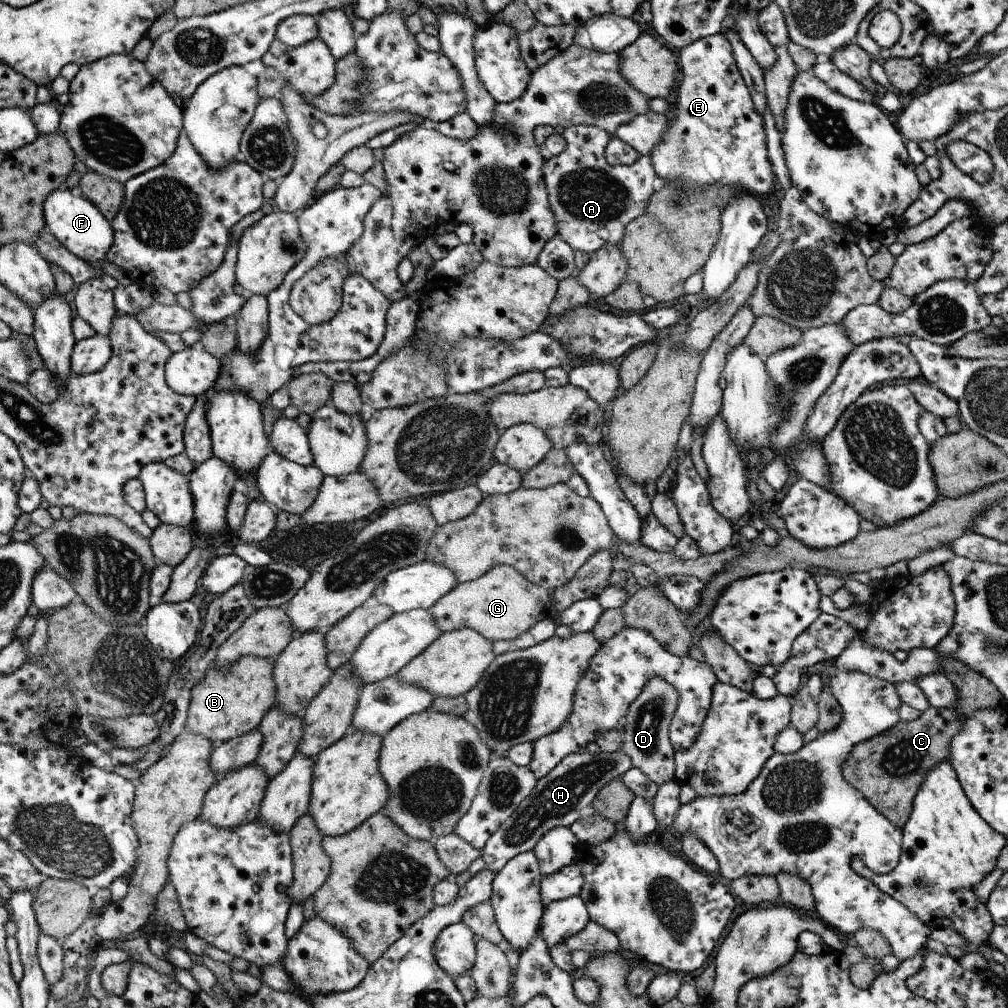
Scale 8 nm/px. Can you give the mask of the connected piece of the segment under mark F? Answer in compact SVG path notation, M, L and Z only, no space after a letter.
M60 188L51 192L43 204L45 226L60 244L73 255L95 266L105 260L113 246L114 231L112 222L105 217L98 206L91 203L79 191Z

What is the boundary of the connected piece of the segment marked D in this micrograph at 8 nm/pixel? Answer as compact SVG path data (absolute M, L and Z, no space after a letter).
M653 678L630 706L628 721L622 730L621 750L632 760L632 767L640 768L658 787L675 780L675 749L670 744L669 727L678 705L678 692L662 678Z

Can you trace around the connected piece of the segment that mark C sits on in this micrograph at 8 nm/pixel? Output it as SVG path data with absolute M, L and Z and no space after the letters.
M930 706L917 720L899 721L883 734L855 745L842 764L843 776L850 786L862 792L879 814L903 830L926 774L934 766L949 762L950 742L962 728L962 722L963 718L956 711Z

